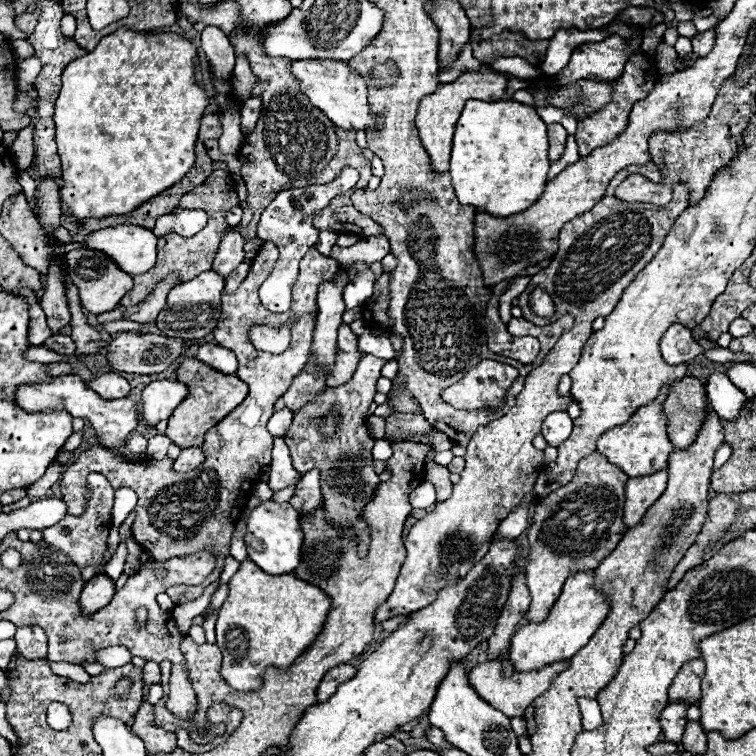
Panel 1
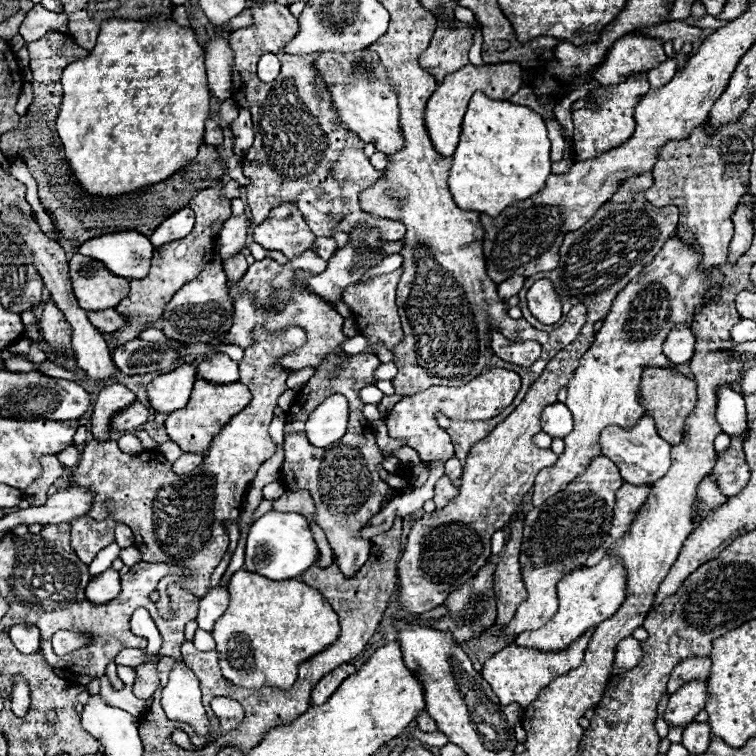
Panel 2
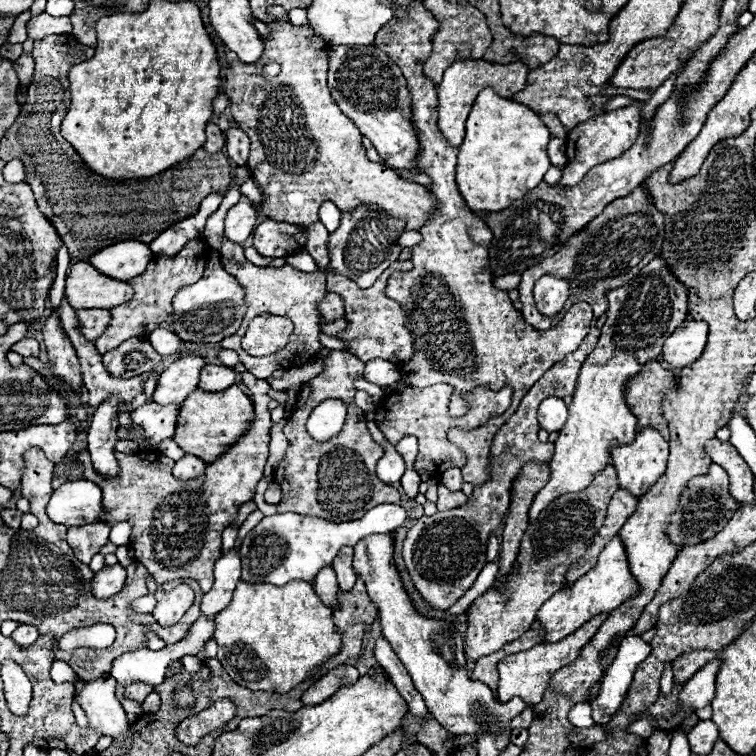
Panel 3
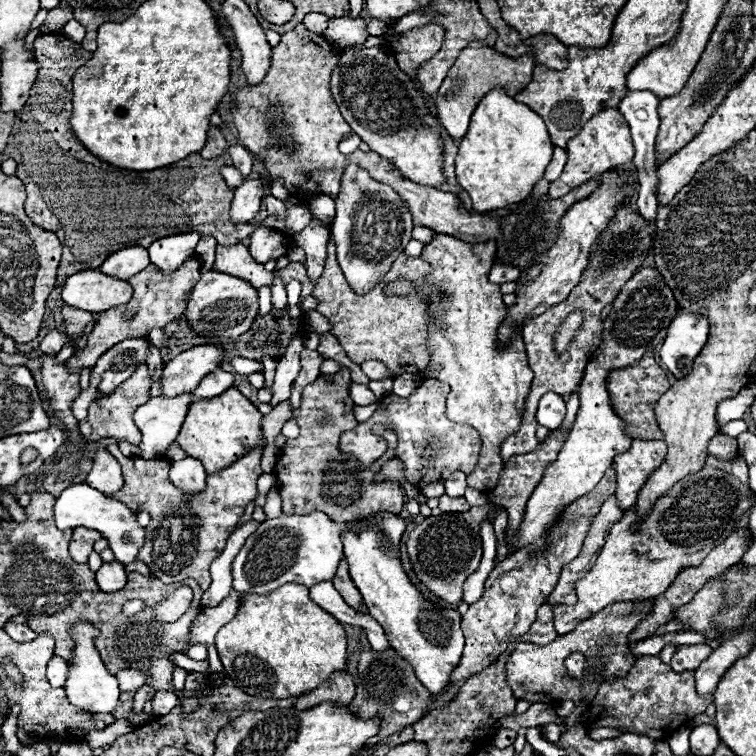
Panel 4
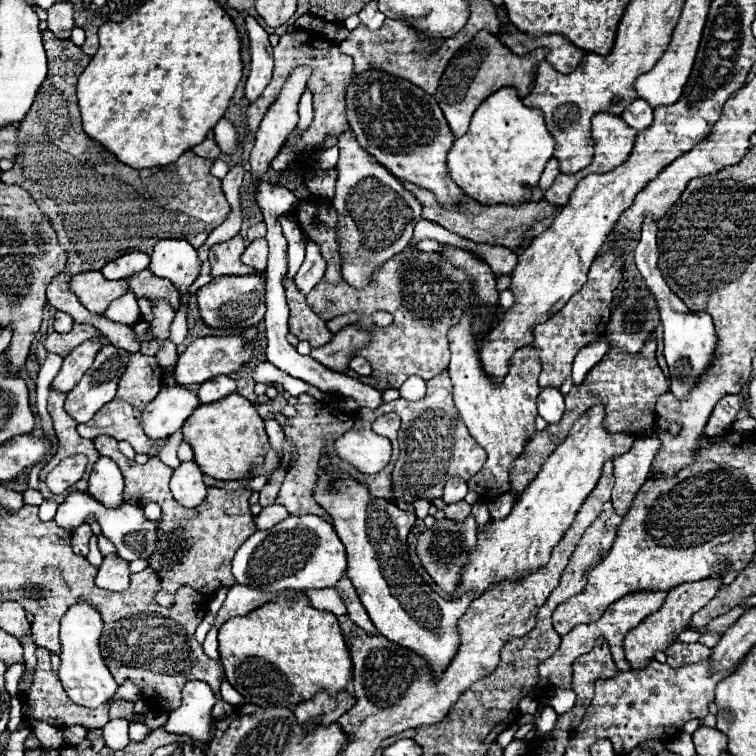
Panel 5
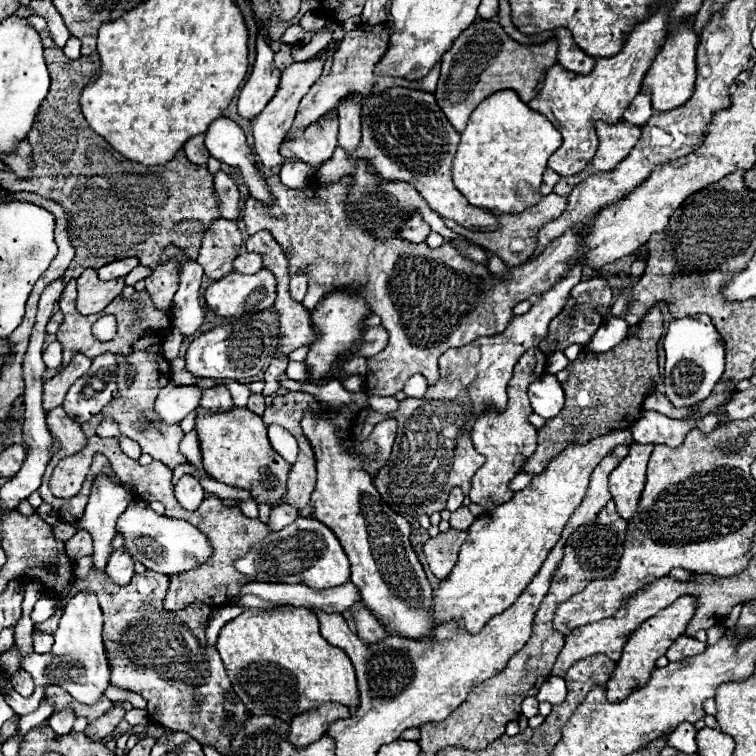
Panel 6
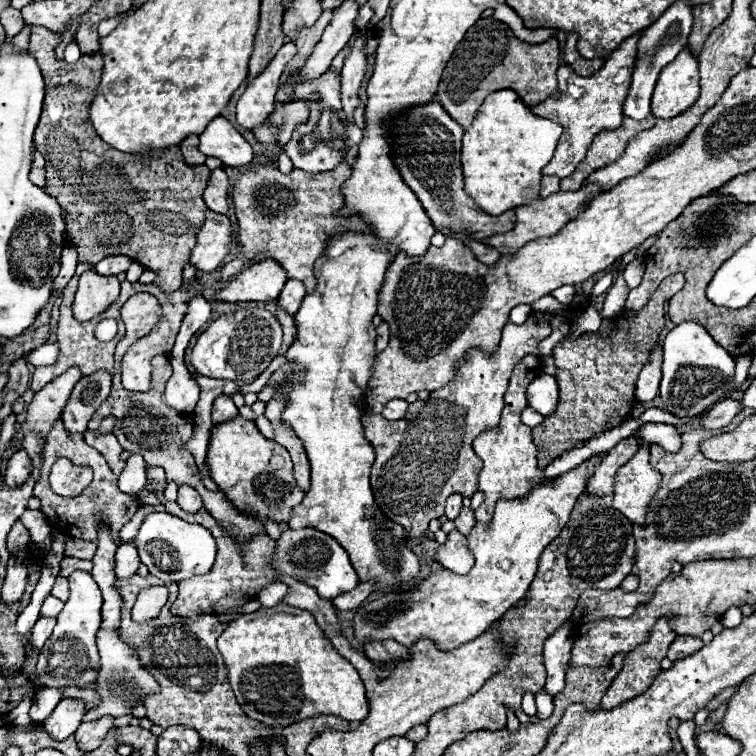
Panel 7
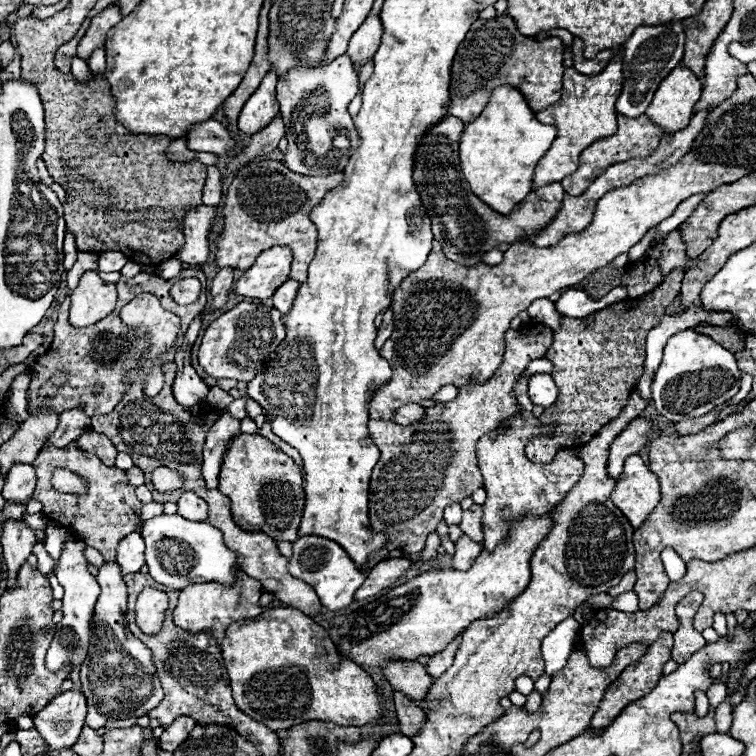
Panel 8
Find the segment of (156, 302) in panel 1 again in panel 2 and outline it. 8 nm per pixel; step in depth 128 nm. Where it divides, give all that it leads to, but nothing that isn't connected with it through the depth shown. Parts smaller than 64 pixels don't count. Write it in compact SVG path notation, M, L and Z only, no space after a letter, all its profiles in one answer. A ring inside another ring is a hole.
M104 310L104 312L88 312L88 320L92 322L92 326L102 332L102 334L110 334L116 332L122 324L124 324L124 316L120 316L114 310Z

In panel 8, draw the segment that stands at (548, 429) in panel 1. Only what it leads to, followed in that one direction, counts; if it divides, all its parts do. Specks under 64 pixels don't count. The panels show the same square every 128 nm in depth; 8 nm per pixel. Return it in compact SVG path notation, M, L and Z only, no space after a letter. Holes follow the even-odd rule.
M536 374L528 380L528 396L536 406L552 406L558 400L558 388L550 374Z

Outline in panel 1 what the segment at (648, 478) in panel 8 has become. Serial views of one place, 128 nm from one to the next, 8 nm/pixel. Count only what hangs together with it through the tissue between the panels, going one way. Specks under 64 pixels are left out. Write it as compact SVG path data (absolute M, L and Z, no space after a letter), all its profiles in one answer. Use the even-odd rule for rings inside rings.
M668 384L662 386L658 398L652 404L642 406L636 412L636 416L632 416L626 424L612 428L598 438L596 450L600 454L604 454L608 458L608 462L618 466L630 478L642 478L646 474L652 476L652 474L664 470L666 462L668 462L668 454L674 450L674 446L670 444L668 434L666 434L666 418L662 412L662 400L666 398L666 394L668 394Z

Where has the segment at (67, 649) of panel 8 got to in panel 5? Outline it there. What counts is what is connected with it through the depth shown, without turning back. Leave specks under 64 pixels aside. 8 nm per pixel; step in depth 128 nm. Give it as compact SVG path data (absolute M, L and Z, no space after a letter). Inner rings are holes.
M92 536L89 543L89 553L86 556L86 559L89 561L90 564L92 564L95 567L100 567L100 565L103 562L102 554L99 551L98 548L98 538L97 536ZM78 602L68 608L60 622L60 668L58 678L72 698L72 702L86 706L86 708L98 708L100 704L108 702L114 692L118 690L118 684L114 682L112 674L108 672L102 654L100 654L100 640L102 636L102 616L92 608L88 602Z

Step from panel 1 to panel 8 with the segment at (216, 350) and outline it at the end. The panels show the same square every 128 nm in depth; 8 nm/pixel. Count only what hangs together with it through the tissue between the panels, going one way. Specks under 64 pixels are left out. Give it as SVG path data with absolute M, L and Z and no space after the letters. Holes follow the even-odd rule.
M226 410L220 414L218 422L210 428L204 444L204 462L202 462L202 474L208 488L218 486L218 476L222 468L222 460L226 454L228 444L240 434L240 420L232 418Z

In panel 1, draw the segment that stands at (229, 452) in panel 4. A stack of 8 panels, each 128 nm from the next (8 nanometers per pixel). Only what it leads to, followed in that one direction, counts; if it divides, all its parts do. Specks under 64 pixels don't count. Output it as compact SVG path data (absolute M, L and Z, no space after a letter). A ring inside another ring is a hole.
M184 358L180 368L176 370L176 378L184 382L190 390L186 400L180 402L180 406L168 418L168 428L166 428L166 436L180 448L202 446L208 428L216 426L224 416L228 416L228 412L240 406L242 400L248 396L248 386L242 380L238 380L236 376L224 376L214 368L198 362L196 358Z

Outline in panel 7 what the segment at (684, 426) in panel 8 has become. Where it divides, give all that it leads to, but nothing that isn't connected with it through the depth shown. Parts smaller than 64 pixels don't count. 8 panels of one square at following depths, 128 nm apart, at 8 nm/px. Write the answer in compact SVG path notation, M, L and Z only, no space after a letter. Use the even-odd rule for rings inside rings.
M726 398L722 402L714 404L708 412L704 412L702 416L698 416L696 420L698 420L698 424L702 428L714 430L714 428L722 428L722 426L730 424L732 422L732 416L736 416L740 410L742 410L740 408L740 400L728 400Z

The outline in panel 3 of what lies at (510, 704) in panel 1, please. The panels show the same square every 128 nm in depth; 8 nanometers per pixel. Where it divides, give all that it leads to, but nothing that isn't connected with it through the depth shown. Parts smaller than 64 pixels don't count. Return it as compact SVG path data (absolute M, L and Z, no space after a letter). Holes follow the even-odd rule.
M600 614L592 620L588 620L584 626L580 626L572 636L566 636L564 640L556 642L556 644L536 644L530 650L518 652L518 654L510 654L508 658L498 662L498 672L500 672L500 682L498 682L498 700L500 702L508 702L514 696L520 696L526 704L540 704L544 698L544 692L548 690L550 678L554 676L554 672L558 672L562 666L570 664L576 660L578 652L592 640L592 636L598 632L600 624L608 618L608 614Z

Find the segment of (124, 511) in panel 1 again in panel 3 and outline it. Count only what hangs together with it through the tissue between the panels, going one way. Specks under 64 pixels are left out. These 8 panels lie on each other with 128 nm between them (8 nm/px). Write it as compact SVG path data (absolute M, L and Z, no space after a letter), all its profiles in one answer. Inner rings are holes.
M130 522L114 524L112 526L112 532L110 532L110 542L114 542L116 546L128 544L130 542L130 534L132 534L132 524Z

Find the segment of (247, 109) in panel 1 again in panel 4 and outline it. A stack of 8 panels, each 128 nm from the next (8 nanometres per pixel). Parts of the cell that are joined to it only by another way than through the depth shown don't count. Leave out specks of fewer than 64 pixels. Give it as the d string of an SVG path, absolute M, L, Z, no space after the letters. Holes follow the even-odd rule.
M234 144L234 146L230 146L228 154L230 154L232 162L234 162L234 168L240 170L242 178L246 178L250 174L250 170L252 170L252 158L250 158L248 150L244 146L240 146L240 144Z

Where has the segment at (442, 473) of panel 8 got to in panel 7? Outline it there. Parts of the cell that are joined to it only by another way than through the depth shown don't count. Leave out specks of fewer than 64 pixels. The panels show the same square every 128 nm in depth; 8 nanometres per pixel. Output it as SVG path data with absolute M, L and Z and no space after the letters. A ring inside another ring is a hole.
M532 312L524 324L512 324L508 322L502 330L500 346L494 354L484 354L480 350L470 350L464 360L460 360L460 366L454 374L454 380L436 392L430 394L430 400L416 400L412 406L412 418L402 420L386 420L380 414L364 412L362 424L364 424L364 438L370 440L370 444L376 450L376 462L372 466L372 492L374 500L378 502L380 510L386 518L392 522L402 524L406 540L422 540L428 522L434 518L440 518L444 514L444 502L452 494L460 494L464 498L470 498L478 490L476 476L480 474L482 460L472 452L472 442L478 434L484 430L492 430L500 422L500 414L504 408L504 394L508 388L510 374L514 366L528 354L540 356L538 344L550 334L550 316L548 312Z

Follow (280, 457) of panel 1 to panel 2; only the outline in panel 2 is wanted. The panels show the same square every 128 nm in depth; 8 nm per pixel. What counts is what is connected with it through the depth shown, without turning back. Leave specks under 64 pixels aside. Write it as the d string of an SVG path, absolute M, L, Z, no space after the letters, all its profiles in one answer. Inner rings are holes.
M280 414L280 416L274 416L272 424L270 424L270 436L272 440L280 446L282 444L282 438L284 438L284 416L286 414Z

